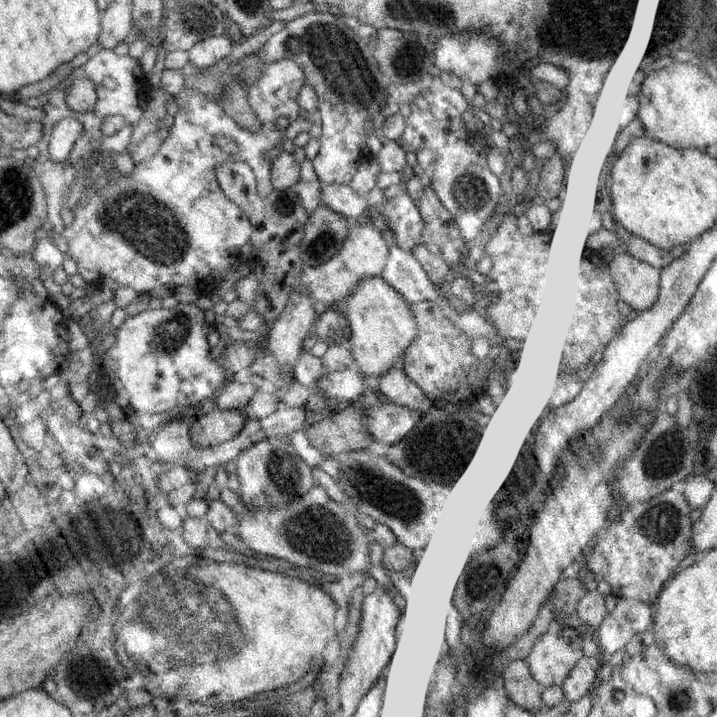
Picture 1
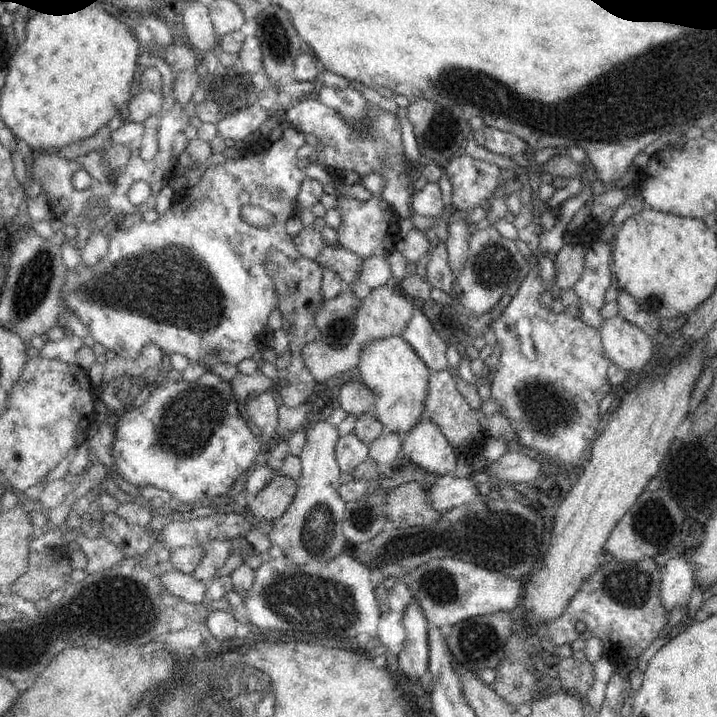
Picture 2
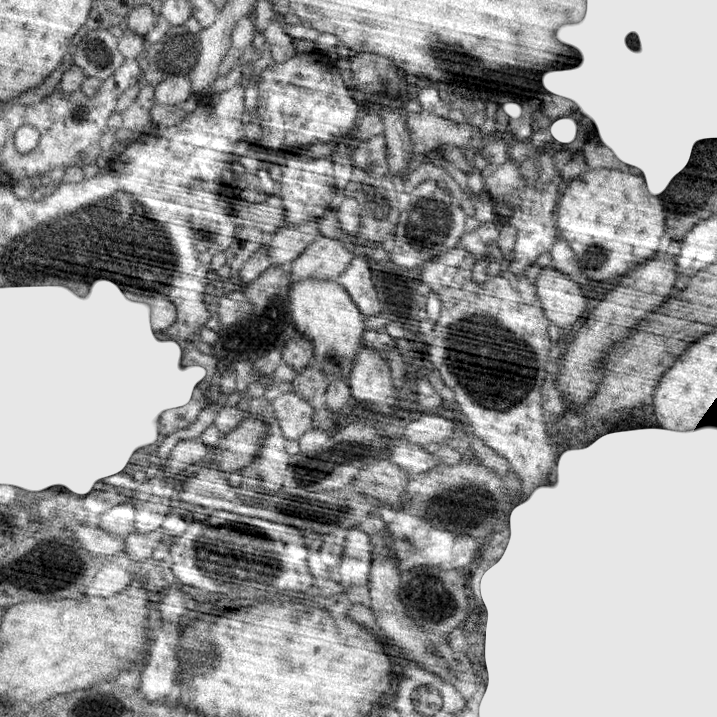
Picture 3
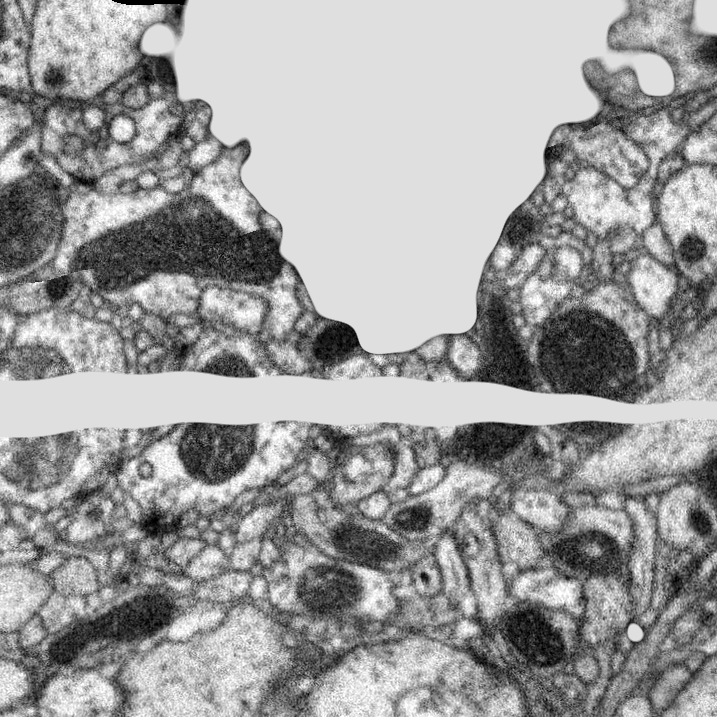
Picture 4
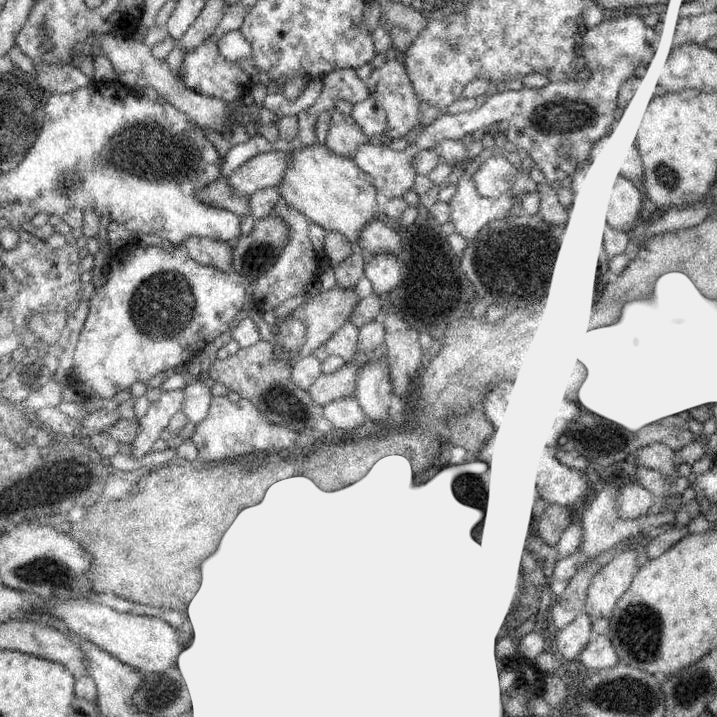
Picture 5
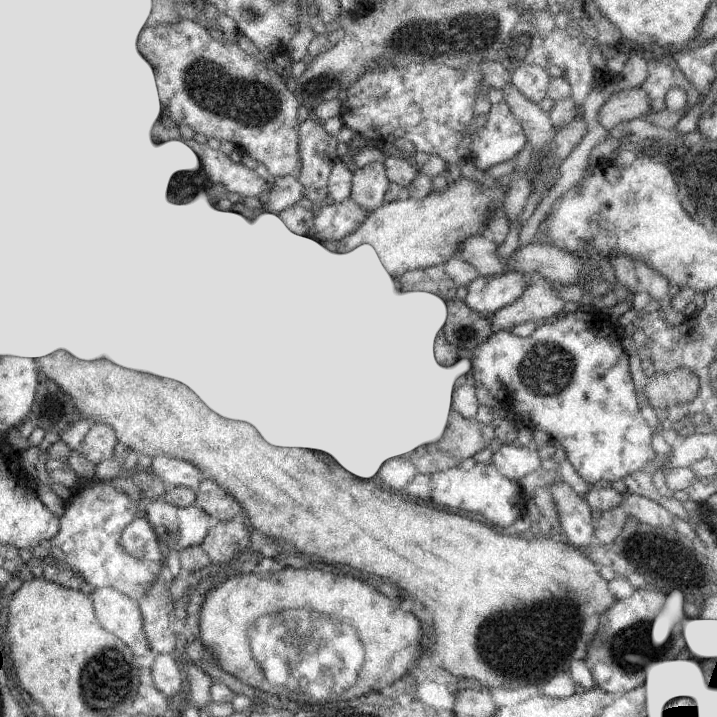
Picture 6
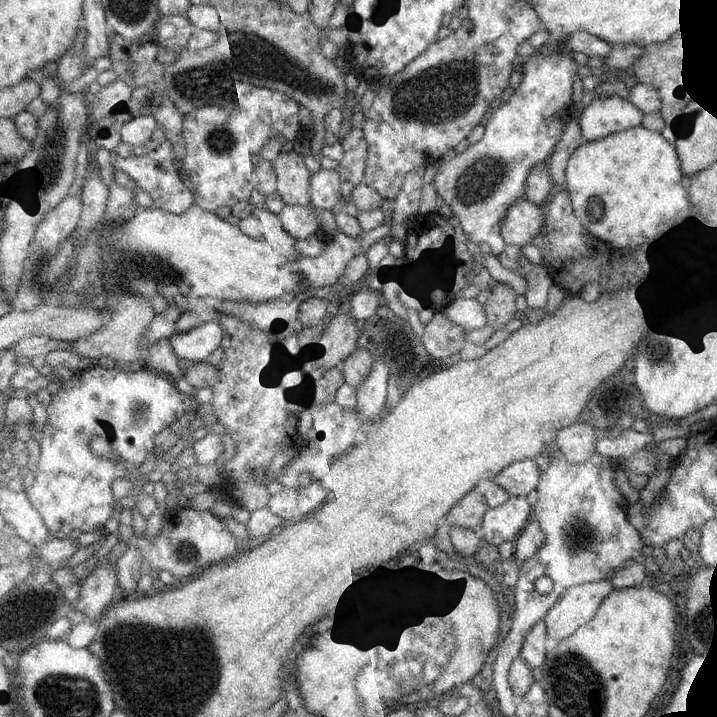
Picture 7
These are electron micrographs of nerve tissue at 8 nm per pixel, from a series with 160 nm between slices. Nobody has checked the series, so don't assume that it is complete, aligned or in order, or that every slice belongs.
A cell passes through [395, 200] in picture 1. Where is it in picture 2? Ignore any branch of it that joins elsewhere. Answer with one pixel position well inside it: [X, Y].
[439, 273]

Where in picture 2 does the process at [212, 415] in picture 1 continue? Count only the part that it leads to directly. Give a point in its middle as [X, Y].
[276, 499]

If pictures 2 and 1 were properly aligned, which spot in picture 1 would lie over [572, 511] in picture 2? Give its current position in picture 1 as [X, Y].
[585, 447]

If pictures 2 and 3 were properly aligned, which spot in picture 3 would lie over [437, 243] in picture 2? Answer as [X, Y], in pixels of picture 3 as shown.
[381, 203]

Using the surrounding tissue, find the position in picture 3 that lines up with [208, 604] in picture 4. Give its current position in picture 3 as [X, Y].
[104, 562]

